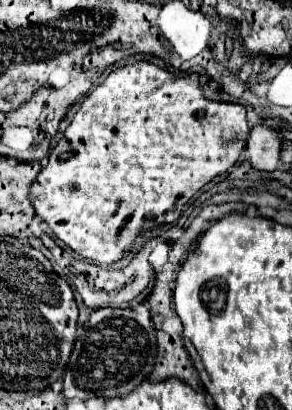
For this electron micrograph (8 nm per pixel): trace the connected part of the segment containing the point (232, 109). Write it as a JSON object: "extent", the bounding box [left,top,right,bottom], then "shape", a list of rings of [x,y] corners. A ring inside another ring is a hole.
{"extent":[32,60,248,264],"shape":[[[140,60],[134,64],[126,64],[120,68],[114,68],[108,78],[96,86],[88,98],[82,102],[80,110],[76,112],[76,116],[72,118],[70,126],[64,130],[64,140],[60,140],[56,144],[56,148],[50,152],[48,164],[40,170],[40,174],[34,180],[32,186],[32,204],[38,216],[42,216],[48,226],[52,228],[52,232],[72,250],[76,250],[78,254],[82,254],[88,260],[94,260],[98,264],[112,264],[116,260],[120,260],[130,248],[132,248],[132,240],[140,230],[152,228],[158,224],[158,220],[152,218],[160,218],[160,224],[168,224],[168,222],[176,222],[182,206],[206,184],[210,182],[214,176],[228,172],[230,166],[238,160],[242,148],[246,146],[246,138],[248,138],[248,122],[246,122],[246,106],[238,104],[238,102],[222,102],[222,100],[210,100],[204,96],[204,88],[200,86],[200,76],[198,74],[176,74],[170,72],[166,68],[160,68],[152,62]]]}

